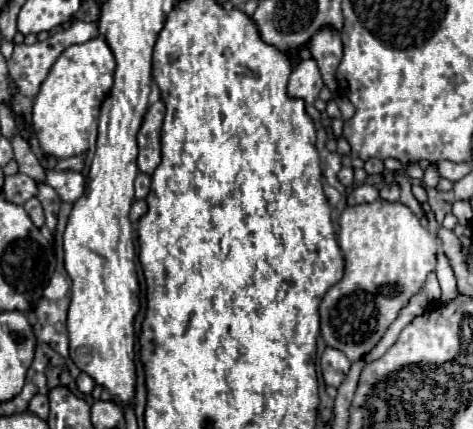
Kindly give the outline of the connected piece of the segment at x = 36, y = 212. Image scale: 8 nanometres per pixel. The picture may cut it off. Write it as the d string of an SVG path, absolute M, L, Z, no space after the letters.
M33 197L33 199L29 199L29 201L25 203L25 211L27 211L27 215L31 217L31 221L35 223L35 227L43 227L45 217L43 217L43 207L41 207L41 203L39 203L37 197Z

